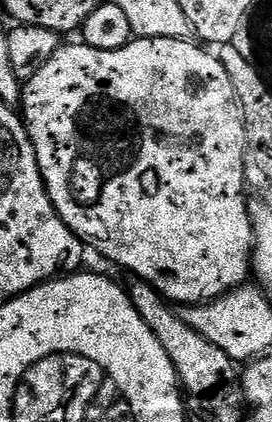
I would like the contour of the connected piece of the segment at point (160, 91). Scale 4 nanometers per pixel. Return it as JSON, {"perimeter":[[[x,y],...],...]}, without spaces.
{"perimeter":[[[147,37],[132,39],[127,45],[120,47],[116,51],[100,51],[96,47],[88,47],[81,43],[75,43],[75,45],[66,45],[66,43],[59,44],[58,49],[52,55],[52,59],[48,59],[41,65],[40,68],[30,76],[29,81],[23,84],[20,116],[26,126],[26,133],[30,137],[30,142],[34,148],[34,154],[38,160],[38,166],[40,167],[42,182],[46,184],[48,195],[52,199],[54,209],[60,215],[62,222],[64,222],[77,237],[81,237],[83,242],[90,244],[91,241],[108,260],[115,261],[120,268],[127,269],[130,273],[135,273],[133,275],[135,278],[145,281],[147,285],[154,286],[154,288],[166,298],[167,302],[179,303],[178,301],[182,301],[181,304],[187,306],[201,305],[204,301],[214,301],[215,298],[230,292],[231,289],[238,288],[239,285],[243,284],[243,282],[251,276],[250,254],[254,252],[254,232],[252,231],[252,223],[250,222],[248,196],[246,197],[246,193],[248,194],[246,176],[244,175],[246,132],[244,131],[242,110],[238,108],[238,101],[234,97],[232,79],[228,79],[228,71],[224,71],[224,67],[215,59],[213,52],[211,52],[209,48],[203,47],[201,44],[195,43],[190,39],[181,41],[180,39],[148,39]]]}

